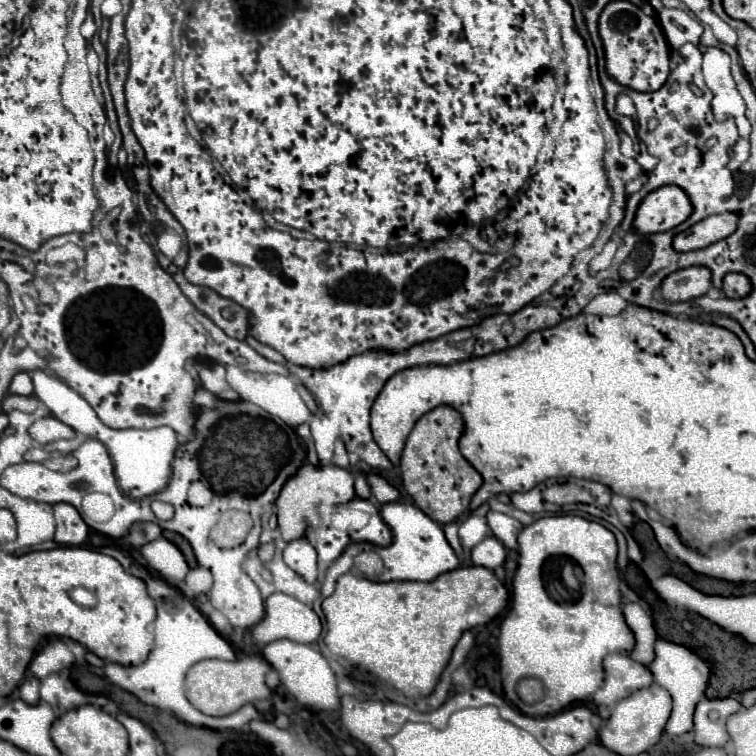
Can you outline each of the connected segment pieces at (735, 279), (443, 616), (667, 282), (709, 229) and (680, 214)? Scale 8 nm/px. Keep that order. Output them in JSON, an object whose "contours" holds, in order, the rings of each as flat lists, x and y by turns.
{"contours":[[[726,274,722,290,728,298,744,298,752,290,752,286,744,274]],[[480,566,456,568,440,574,432,582,372,582,368,578,356,578,346,574,338,578,332,596,322,600,322,612,326,616,328,632,324,636,326,646,334,656,346,658,350,664,370,672,374,678,394,686,404,696,420,698,428,696,440,680,442,670,448,666,452,648,460,636,496,618,508,602,508,592,492,570]],[[692,266,668,274,662,280,658,292,664,302,686,302,704,296,710,286,710,270,704,266]],[[716,214,700,220,698,224,690,226,688,230,680,232,672,240,672,248,676,252,690,252,706,248,708,244,714,244,726,236,730,236,736,230,738,214]],[[662,186,640,202,632,226,638,234,668,232,682,224,690,214,692,204,686,192,678,186]]]}

